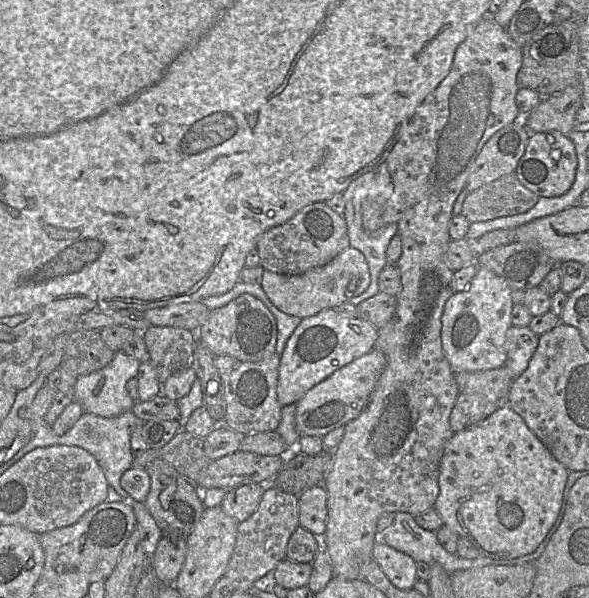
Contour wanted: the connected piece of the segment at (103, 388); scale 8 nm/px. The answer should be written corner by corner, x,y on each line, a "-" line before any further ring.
123,350
115,352
112,361
105,367
87,375
77,377
74,385
74,400
81,404
84,412
103,417
114,417
132,411
136,400
132,399
125,389
127,380
138,375
140,361

